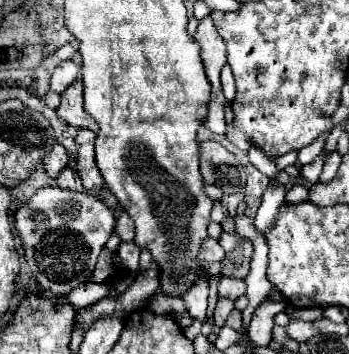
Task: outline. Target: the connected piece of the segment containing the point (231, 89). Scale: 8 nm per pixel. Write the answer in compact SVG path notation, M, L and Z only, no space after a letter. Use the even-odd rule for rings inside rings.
M228 64L222 68L220 80L222 80L222 90L224 90L224 96L232 102L232 100L234 100L234 94L236 94L236 84L234 84L234 76L232 76L232 72L230 72Z

